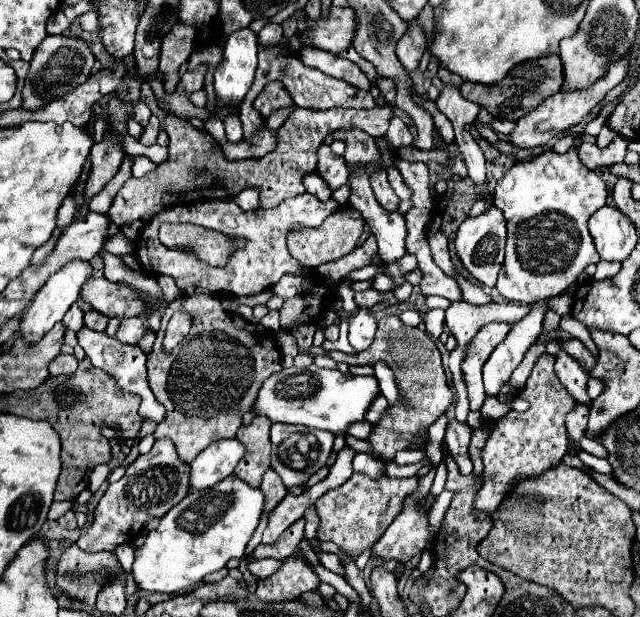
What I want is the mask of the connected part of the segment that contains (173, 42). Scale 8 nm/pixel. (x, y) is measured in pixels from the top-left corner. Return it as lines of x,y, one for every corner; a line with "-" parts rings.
172,24
170,32
162,38
160,48
160,72
164,72
164,88
166,92
174,92
178,80
180,80
180,66
188,60
190,52
194,48
194,32
186,28
184,24

